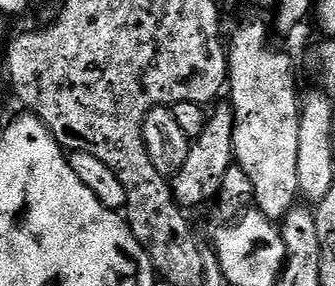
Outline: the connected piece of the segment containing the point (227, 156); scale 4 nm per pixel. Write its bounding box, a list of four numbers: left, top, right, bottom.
[171,102,235,208]

